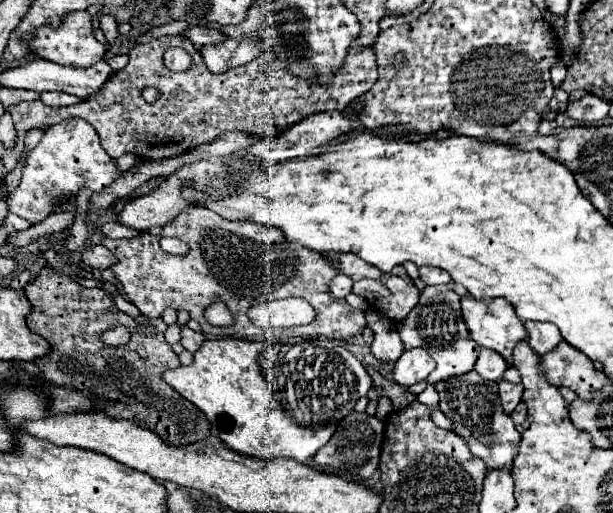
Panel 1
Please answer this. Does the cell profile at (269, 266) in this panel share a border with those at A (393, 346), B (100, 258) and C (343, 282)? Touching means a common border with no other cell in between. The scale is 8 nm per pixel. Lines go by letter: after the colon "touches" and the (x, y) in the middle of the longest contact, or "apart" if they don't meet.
A: touches (366, 319)
B: touches (111, 253)
C: touches (331, 293)

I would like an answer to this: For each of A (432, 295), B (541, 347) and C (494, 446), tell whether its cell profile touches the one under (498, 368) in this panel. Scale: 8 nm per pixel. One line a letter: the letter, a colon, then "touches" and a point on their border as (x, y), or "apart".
A: touches (477, 358)
B: apart
C: touches (483, 377)

